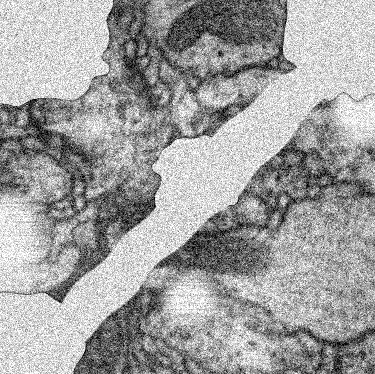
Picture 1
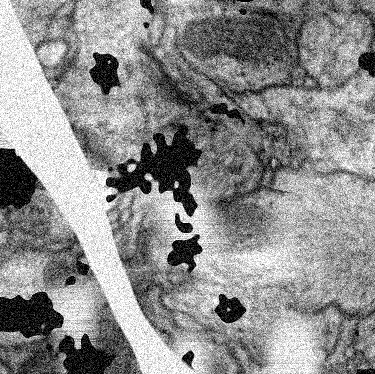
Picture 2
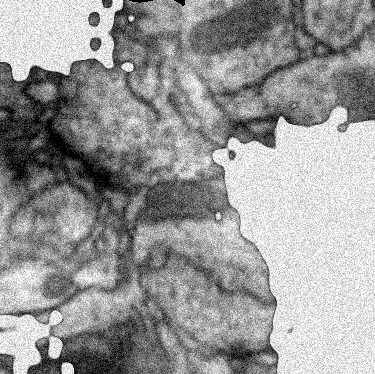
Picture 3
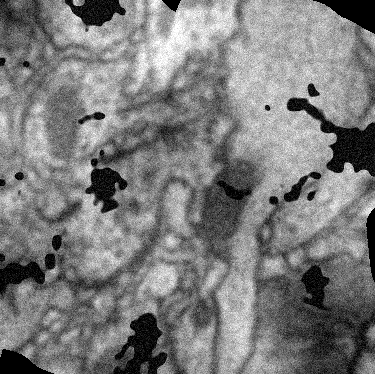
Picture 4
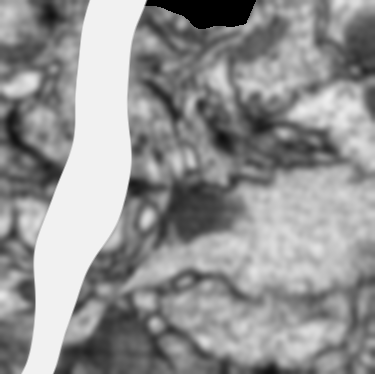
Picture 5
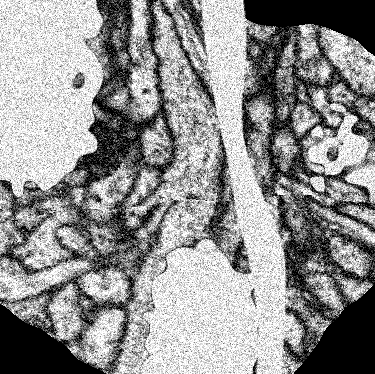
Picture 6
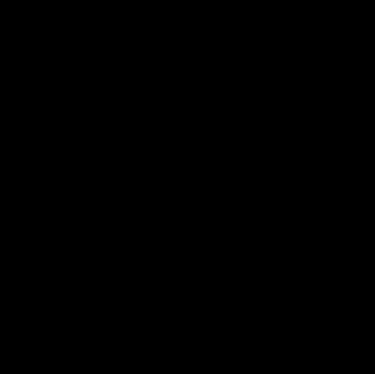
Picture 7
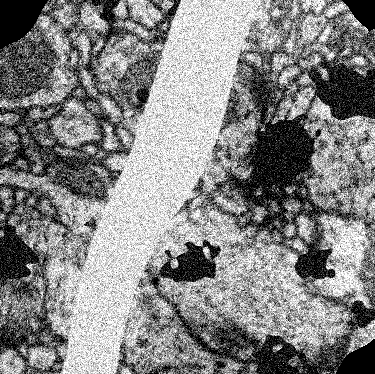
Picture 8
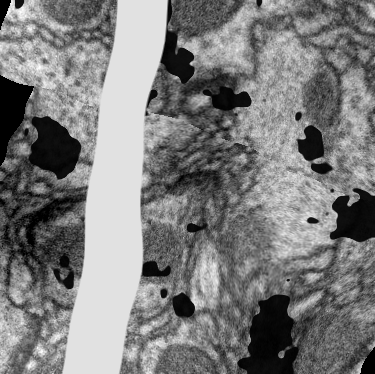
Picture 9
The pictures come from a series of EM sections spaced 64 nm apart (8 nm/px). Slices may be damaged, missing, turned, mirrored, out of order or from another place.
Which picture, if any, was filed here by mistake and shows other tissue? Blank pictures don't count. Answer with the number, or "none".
6

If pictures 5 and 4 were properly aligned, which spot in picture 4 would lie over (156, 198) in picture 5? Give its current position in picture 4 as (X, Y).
(164, 225)

